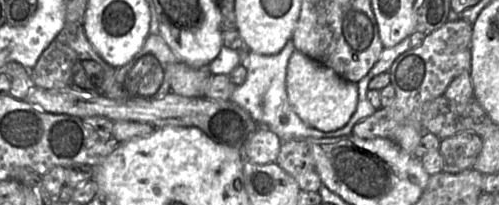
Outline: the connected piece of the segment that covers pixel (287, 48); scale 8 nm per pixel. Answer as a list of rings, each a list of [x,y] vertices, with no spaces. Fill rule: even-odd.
[[[289,39],[283,49],[275,55],[260,55],[252,51],[249,52],[248,57],[241,64],[247,69],[246,79],[240,86],[235,87],[230,97],[230,101],[245,109],[258,125],[264,124],[268,130],[278,136],[281,142],[291,139],[321,139],[350,135],[356,123],[377,111],[367,98],[369,91],[367,88],[368,79],[363,78],[357,83],[358,105],[356,111],[344,127],[335,131],[322,132],[307,126],[292,110],[286,92],[286,70],[288,61],[294,51],[293,42]]]

